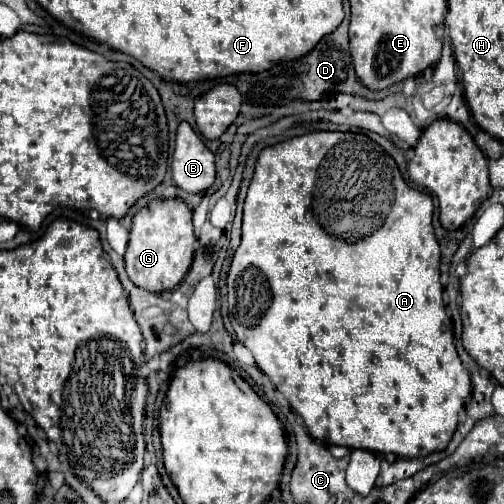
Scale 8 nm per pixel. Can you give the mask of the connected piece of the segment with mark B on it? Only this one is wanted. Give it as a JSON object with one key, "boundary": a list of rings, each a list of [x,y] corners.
{"boundary":[[[181,122],[177,130],[171,176],[189,194],[205,194],[215,182],[215,156],[187,122]]]}

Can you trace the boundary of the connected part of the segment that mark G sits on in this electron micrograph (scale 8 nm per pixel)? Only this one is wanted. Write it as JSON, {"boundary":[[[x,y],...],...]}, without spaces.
{"boundary":[[[179,198],[153,200],[133,218],[125,254],[127,276],[135,286],[143,290],[155,294],[169,292],[177,288],[185,278],[185,274],[189,272],[193,262],[193,246],[195,246],[195,234],[193,234],[189,206]]]}

